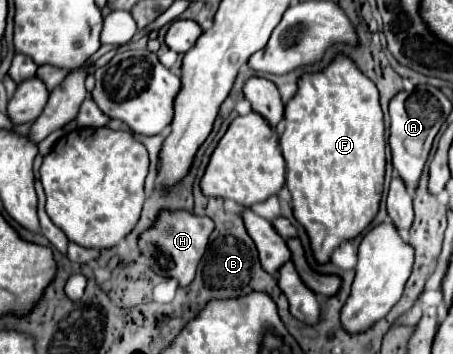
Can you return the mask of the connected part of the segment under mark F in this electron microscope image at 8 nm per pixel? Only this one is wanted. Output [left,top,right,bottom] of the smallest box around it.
[280,54,386,262]

